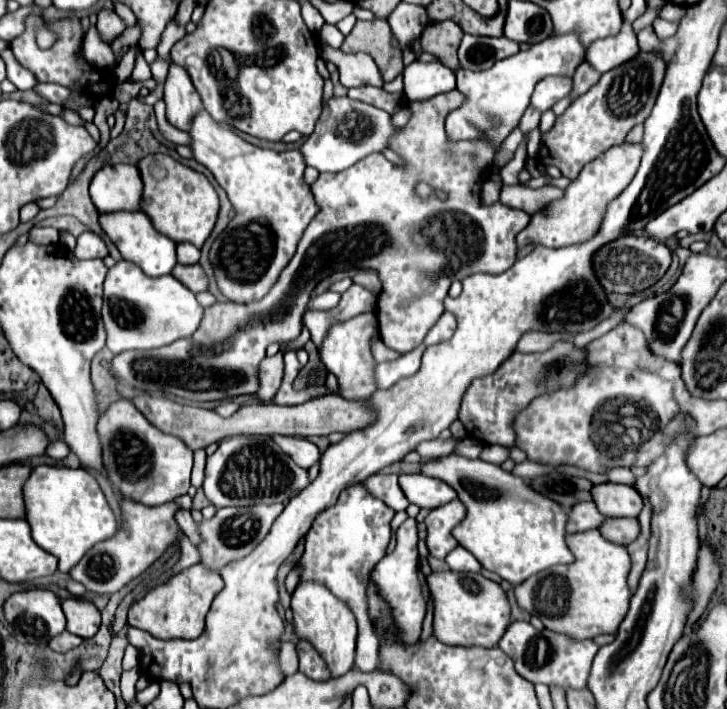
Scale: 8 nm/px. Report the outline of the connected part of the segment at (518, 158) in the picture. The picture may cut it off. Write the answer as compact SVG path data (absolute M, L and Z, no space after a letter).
M525 140L521 142L521 146L517 148L513 160L507 163L500 174L504 185L516 185L519 183L518 174L525 167Z

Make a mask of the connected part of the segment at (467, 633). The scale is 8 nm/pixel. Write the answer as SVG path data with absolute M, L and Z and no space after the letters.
M447 570L431 572L427 584L433 598L433 636L439 642L481 648L497 646L509 624L509 602L497 582L491 582L481 574Z

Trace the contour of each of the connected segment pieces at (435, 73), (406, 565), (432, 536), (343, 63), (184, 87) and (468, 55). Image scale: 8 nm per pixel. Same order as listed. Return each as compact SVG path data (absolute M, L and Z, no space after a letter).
M413 62L403 70L403 90L409 102L427 100L455 88L455 72L441 62Z
M407 518L399 530L397 530L397 548L393 554L387 554L373 570L371 580L375 580L375 588L391 600L391 612L395 612L395 624L399 624L399 630L403 632L403 640L409 644L415 644L421 636L421 624L425 618L425 600L421 596L421 586L417 578L417 520Z
M451 500L429 512L425 524L427 524L427 548L431 556L445 558L457 546L455 538L451 536L451 530L463 520L463 516L465 506L459 500Z
M319 40L319 56L323 60L329 60L337 66L341 84L345 88L355 88L355 86L383 86L383 76L375 64L375 60L369 54L343 54L341 50L331 48L323 40Z
M177 64L169 66L163 100L167 104L167 122L185 132L191 126L191 116L195 116L195 112L199 112L203 106L197 90L191 84L191 78Z
M465 34L459 46L459 62L461 68L467 70L487 70L497 60L509 58L517 52L519 52L519 44L505 36L487 38L487 36Z

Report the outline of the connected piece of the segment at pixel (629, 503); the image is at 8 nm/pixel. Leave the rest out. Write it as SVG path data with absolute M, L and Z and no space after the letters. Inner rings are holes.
M605 482L599 486L595 484L595 488L591 488L591 496L599 512L603 512L603 516L607 518L637 516L643 508L641 494L625 484L613 484L613 482Z

